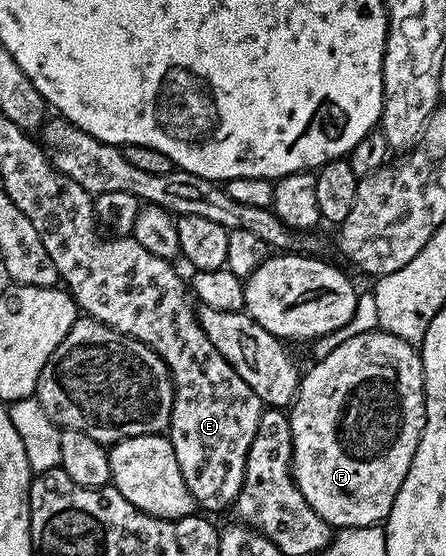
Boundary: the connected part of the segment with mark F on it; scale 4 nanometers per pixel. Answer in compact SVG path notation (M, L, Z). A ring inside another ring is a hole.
M372 330L361 332L358 336L349 336L342 344L337 344L309 373L300 377L297 394L288 409L289 433L293 443L293 481L299 486L303 498L334 529L366 528L372 524L380 525L389 519L391 506L395 506L395 494L399 494L399 486L403 486L403 478L407 478L407 470L411 470L411 462L415 458L415 450L419 446L419 438L425 425L425 375L421 365L421 353L416 347L403 338L395 338L389 332Z

